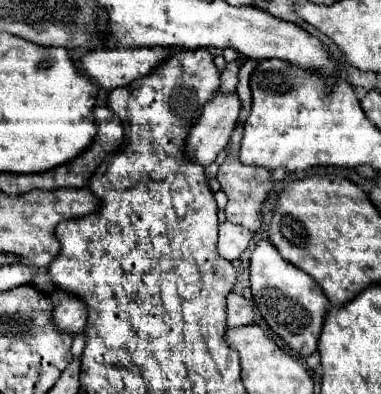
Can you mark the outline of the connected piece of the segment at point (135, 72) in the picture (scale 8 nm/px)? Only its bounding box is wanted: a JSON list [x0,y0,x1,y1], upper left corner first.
[81,47,175,89]

